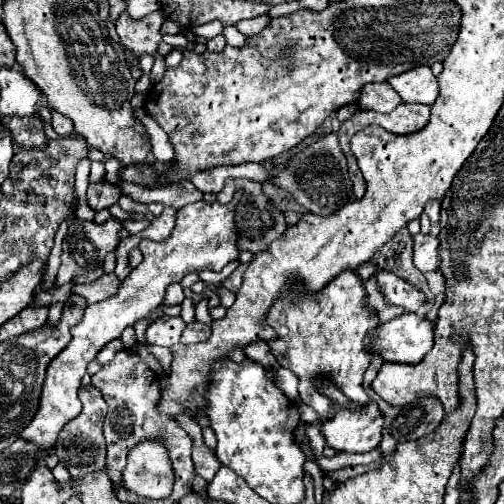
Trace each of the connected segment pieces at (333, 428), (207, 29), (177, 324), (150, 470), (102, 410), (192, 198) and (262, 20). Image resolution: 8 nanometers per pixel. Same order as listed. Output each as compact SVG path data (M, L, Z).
M369 403L361 410L339 408L331 419L327 419L327 423L323 423L321 435L335 451L365 453L379 447L381 427L383 417L379 407Z
M209 21L209 23L199 25L199 27L195 27L195 29L193 29L193 33L195 33L195 35L205 37L205 39L213 39L213 37L221 35L221 31L223 31L223 23L221 23L221 21Z
M163 315L147 327L147 343L173 349L173 345L179 343L183 327L185 327L185 321L181 317Z
M155 441L135 445L123 471L125 487L147 499L165 499L173 489L173 469L167 449Z
M89 385L79 391L79 399L83 403L83 411L71 419L63 431L59 433L59 439L55 441L55 455L59 461L69 469L73 479L79 479L87 473L95 473L105 467L105 439L103 439L103 419L107 415L107 403L99 391Z
M121 181L117 183L125 195L129 195L133 201L139 203L161 203L165 207L181 209L187 203L199 201L199 189L191 181L183 183L169 183L169 185L159 185L159 187L141 187L135 183Z
M263 15L263 17L239 21L239 23L237 23L237 29L239 29L243 35L251 37L251 35L257 35L259 31L263 31L263 27L267 27L267 23L271 23L271 17L269 17L269 15Z

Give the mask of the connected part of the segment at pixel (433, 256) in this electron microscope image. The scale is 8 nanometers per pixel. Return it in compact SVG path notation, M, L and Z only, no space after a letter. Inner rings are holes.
M415 235L413 237L413 263L419 271L435 271L439 267L437 263L437 247L439 247L439 241L433 237L433 235Z

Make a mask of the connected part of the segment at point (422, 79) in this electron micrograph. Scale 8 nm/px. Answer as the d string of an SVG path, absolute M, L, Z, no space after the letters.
M415 67L389 79L389 85L401 95L405 103L433 105L439 95L439 85L429 67Z

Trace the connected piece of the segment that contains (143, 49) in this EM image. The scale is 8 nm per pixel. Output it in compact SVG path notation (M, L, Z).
M155 11L151 15L145 15L143 19L131 19L131 15L121 13L115 21L117 33L121 37L121 43L131 49L137 57L141 53L151 53L157 57L157 45L161 43L161 25L163 25L161 11Z

